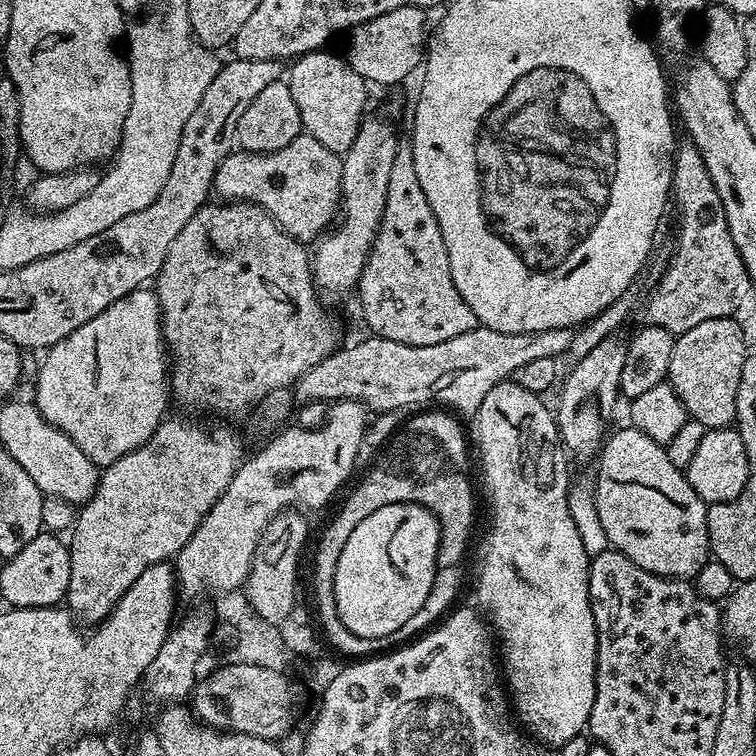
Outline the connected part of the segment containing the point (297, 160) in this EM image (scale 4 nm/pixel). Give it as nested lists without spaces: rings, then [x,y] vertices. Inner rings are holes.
[[[302,134],[294,138],[290,146],[282,146],[282,150],[231,151],[218,166],[212,187],[221,201],[257,204],[275,218],[277,226],[286,234],[308,246],[319,241],[333,227],[341,211],[343,165],[337,152],[326,150],[318,138]]]

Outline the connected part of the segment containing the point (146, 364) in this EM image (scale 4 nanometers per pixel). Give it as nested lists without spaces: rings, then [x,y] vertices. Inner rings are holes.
[[[143,286],[118,298],[97,317],[47,349],[43,356],[36,376],[35,406],[46,422],[65,432],[96,465],[113,464],[130,454],[130,450],[138,450],[165,419],[167,412],[164,411],[170,401],[170,357],[160,326],[160,303],[155,291]]]

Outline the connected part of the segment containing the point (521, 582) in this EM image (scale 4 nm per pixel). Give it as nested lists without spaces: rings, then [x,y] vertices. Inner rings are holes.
[[[509,378],[494,386],[474,413],[474,448],[480,451],[480,468],[484,471],[484,484],[492,503],[492,525],[480,544],[476,596],[498,637],[502,672],[519,723],[529,733],[532,731],[531,735],[541,745],[553,744],[553,749],[559,750],[588,727],[596,697],[596,627],[588,601],[590,557],[586,546],[582,546],[574,518],[570,518],[569,457],[561,443],[553,409],[547,408],[542,401],[539,395]]]

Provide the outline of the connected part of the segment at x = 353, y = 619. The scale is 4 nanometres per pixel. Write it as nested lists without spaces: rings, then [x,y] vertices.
[[[396,504],[374,510],[354,526],[334,572],[338,618],[358,638],[386,640],[418,610],[436,577],[440,524],[421,504]]]

